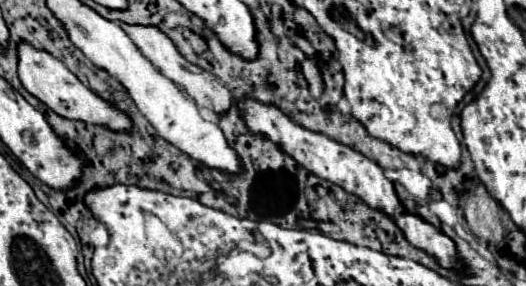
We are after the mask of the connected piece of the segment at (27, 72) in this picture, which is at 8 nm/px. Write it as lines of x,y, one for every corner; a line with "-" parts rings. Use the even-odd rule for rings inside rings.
19,42
17,44
17,74
23,84
23,88
33,94
37,100
47,104
55,114
69,118
69,120
81,120
87,124
103,124
111,130
129,130
131,120
111,102
101,100
97,94
93,94
89,88
85,88
77,76
57,58
53,58
45,50
37,50
29,42

